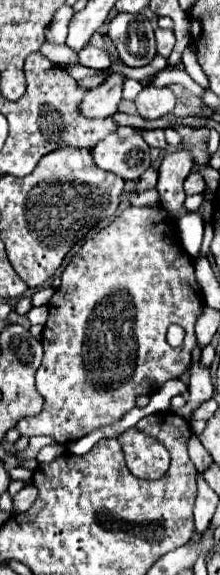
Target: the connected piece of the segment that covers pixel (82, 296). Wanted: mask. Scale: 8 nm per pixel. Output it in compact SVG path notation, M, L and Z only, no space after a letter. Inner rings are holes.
M160 205L126 207L70 259L62 273L60 289L48 301L48 321L42 331L44 359L36 373L36 387L44 397L44 409L36 417L22 419L16 429L24 437L48 435L68 445L98 427L122 419L124 413L136 407L136 397L152 395L168 379L184 375L196 347L194 325L202 309L204 301L194 273L194 259L178 245L176 219ZM170 325L180 325L186 331L180 349L170 347L166 341Z

